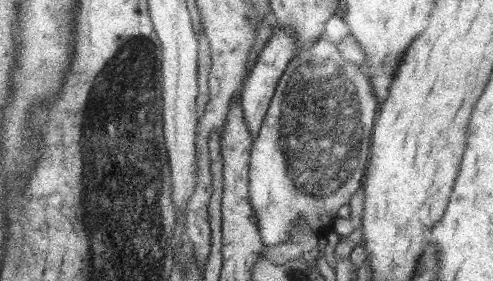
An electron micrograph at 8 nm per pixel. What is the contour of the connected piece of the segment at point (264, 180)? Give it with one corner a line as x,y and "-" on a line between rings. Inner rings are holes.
324,33
319,36
319,40
312,48
300,51
292,57
286,70
284,70
284,74
280,76
280,82
277,84
272,102
270,102
264,120
262,120
260,134
253,141
252,150
250,150
249,197
256,214
263,246
276,246
276,244
286,242
290,230
300,222
308,224
308,228
317,236
321,234
328,237
331,233
334,233
334,218
338,216
338,210
344,204
349,204
352,195
363,186
364,174
370,158
371,136
375,120
379,114
379,107
378,99
374,95
374,89
372,89
372,83
370,83
368,75
357,64
348,62
346,58
342,57
337,46
328,40

